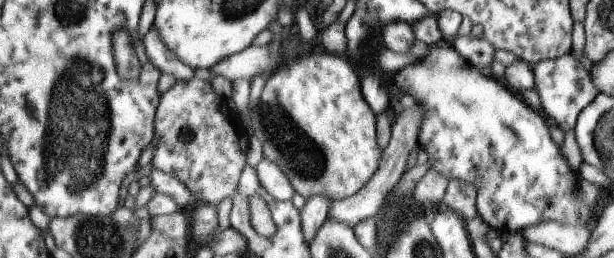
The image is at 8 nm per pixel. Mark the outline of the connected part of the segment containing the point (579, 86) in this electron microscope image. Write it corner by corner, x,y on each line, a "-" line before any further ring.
564,54
561,58
538,62
533,68
536,90
544,112
557,122
564,133
573,131
579,111
587,106
598,93
597,88
589,80
589,73
573,58
572,54

